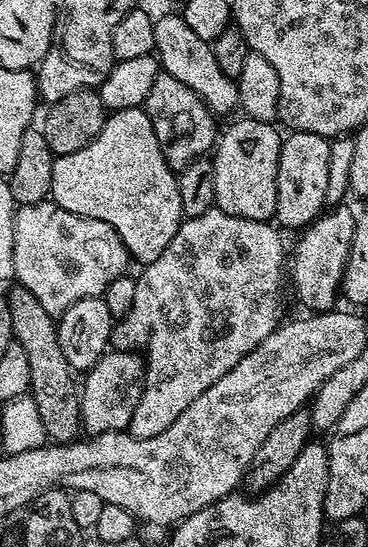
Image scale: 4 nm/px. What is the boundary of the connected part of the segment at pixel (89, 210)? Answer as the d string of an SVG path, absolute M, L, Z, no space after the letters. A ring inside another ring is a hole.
M143 107L117 109L105 116L102 131L98 131L96 138L86 143L86 147L70 155L56 157L50 197L56 204L74 215L102 219L102 223L110 223L110 227L118 231L122 243L128 248L129 258L133 262L140 261L141 266L146 266L154 259L158 259L162 251L166 251L181 221L185 220L176 178L177 174L162 155L158 135L154 135L154 123L148 118L147 111Z

